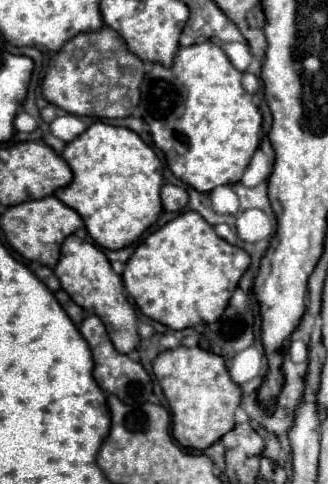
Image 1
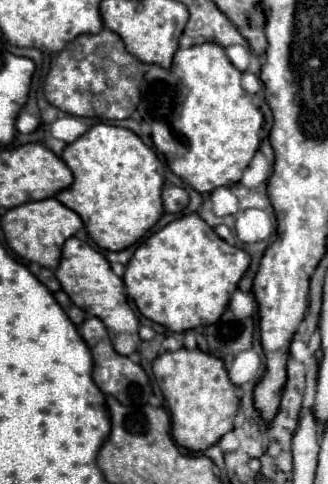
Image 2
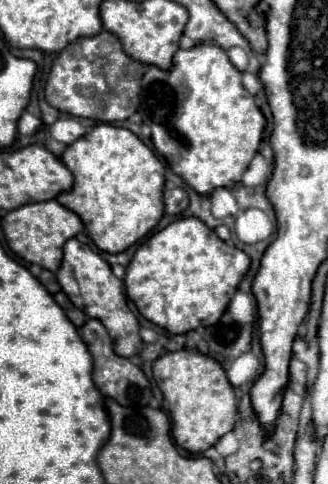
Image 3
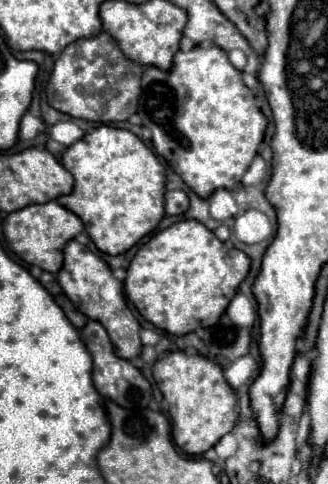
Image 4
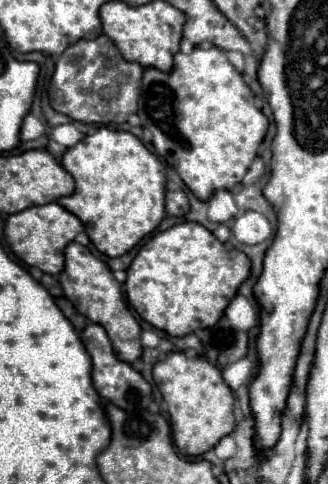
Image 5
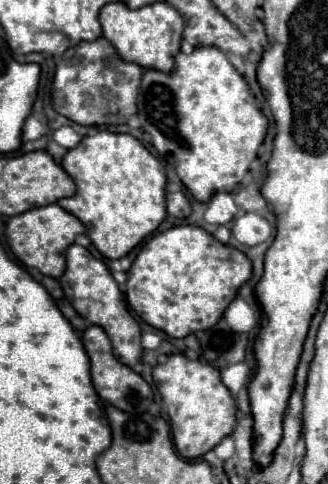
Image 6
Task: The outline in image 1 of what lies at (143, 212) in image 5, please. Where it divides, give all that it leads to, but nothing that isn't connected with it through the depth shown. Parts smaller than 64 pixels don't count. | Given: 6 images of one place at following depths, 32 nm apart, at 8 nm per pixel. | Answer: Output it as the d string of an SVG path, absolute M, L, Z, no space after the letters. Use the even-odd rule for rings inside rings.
M94 122L84 134L66 144L62 158L72 168L74 180L54 196L82 216L88 234L100 248L126 248L158 220L164 168L154 150L136 132Z

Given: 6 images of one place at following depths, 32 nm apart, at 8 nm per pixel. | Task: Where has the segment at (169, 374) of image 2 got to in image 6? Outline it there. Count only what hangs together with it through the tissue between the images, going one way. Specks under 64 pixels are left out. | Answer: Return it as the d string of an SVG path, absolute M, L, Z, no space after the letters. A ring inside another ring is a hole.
M172 354L164 364L154 366L154 382L158 386L158 392L165 404L168 421L171 427L173 443L176 444L178 452L184 458L200 458L208 450L212 450L222 438L232 434L236 424L236 404L228 388L220 380L220 372L208 364L202 364L200 360L188 360L184 354Z

